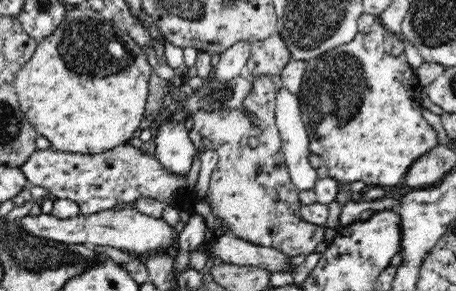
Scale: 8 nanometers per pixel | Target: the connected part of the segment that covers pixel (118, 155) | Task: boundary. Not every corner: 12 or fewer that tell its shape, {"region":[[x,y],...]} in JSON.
{"region":[[128,143],[36,148],[18,168],[83,215],[151,198],[191,217],[201,197]]}

